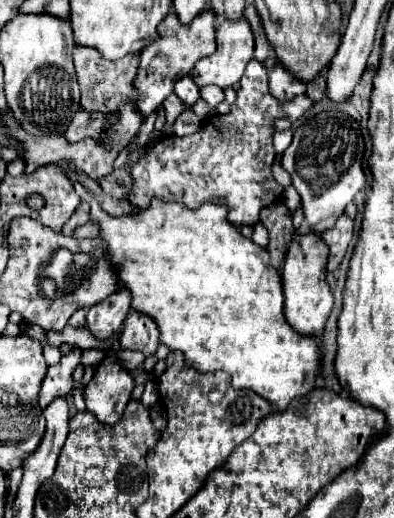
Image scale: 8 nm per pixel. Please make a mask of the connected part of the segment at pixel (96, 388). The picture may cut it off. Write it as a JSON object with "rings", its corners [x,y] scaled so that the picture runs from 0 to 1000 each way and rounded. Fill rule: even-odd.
{"rings":[[[277,678],[272,689],[241,708],[236,732],[221,739],[211,763],[221,790],[266,820],[297,817],[307,809],[317,782],[332,770],[343,732],[307,705],[292,678]]]}

